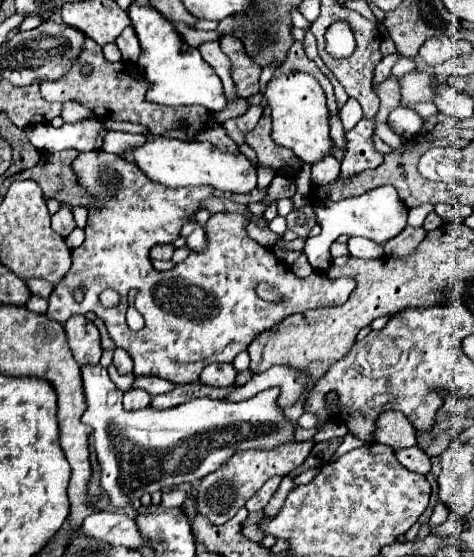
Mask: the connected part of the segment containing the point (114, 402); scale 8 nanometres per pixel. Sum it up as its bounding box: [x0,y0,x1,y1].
[82,365,294,507]

